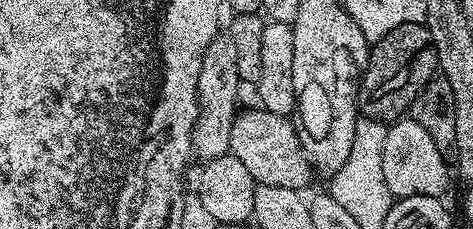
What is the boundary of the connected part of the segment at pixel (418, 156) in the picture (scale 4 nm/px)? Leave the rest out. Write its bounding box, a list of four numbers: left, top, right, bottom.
[383,117,448,198]

